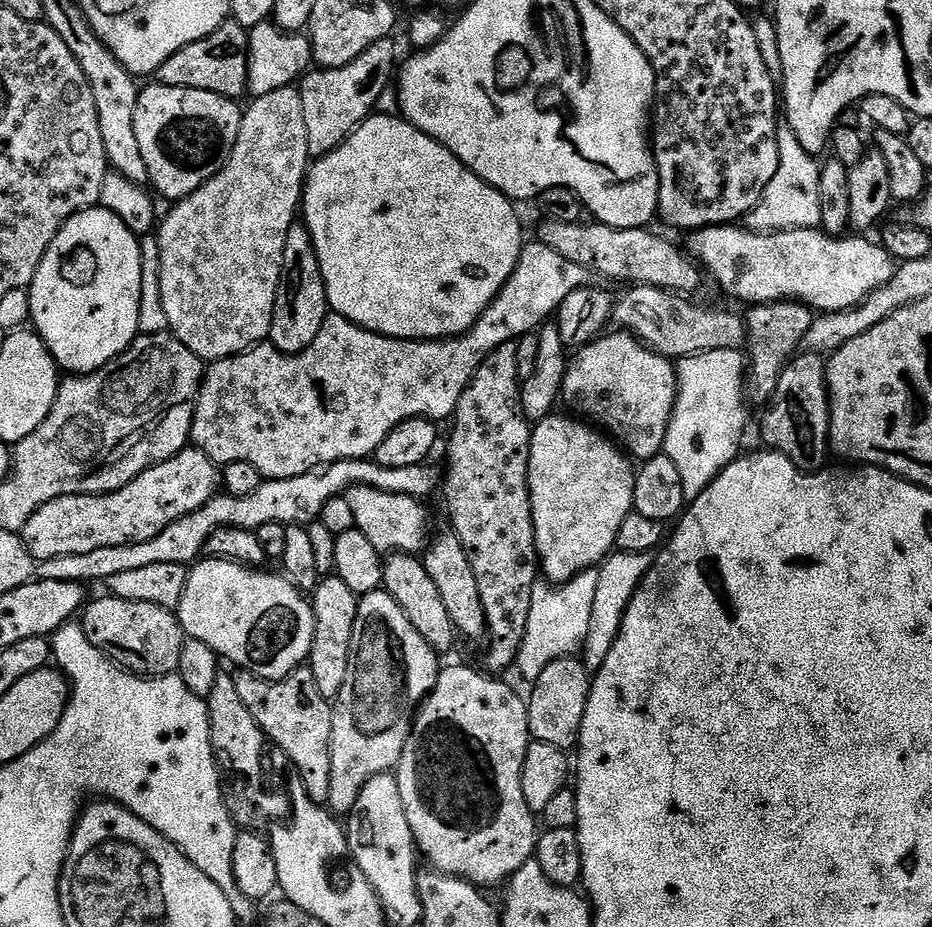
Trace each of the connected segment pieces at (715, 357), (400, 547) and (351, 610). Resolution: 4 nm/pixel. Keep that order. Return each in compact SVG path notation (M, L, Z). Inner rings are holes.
M714 350L697 356L683 357L675 365L676 370L676 405L666 430L663 455L678 466L682 474L682 490L685 501L691 502L726 470L741 455L740 443L744 440L744 431L748 428L748 412L744 395L744 378L746 375L746 356L740 350Z
M354 486L347 493L350 507L354 513L356 528L376 547L381 554L411 552L420 554L425 551L429 539L428 512L421 501L414 496L386 494L384 490L370 486Z
M335 574L326 576L310 593L310 603L314 614L314 642L306 661L306 667L314 674L314 686L318 686L318 694L330 702L342 690L342 682L346 682L346 670L350 666L350 638L354 638L354 618L358 618L360 601Z

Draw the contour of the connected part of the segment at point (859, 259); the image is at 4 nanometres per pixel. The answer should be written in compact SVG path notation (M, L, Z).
M718 224L715 228L695 229L689 235L692 237L688 240L688 248L686 244L686 252L709 277L712 275L716 279L717 286L726 295L736 300L745 300L748 306L775 304L777 300L795 300L811 306L820 314L841 312L861 304L878 286L886 286L898 267L897 261L892 259L884 247L863 240L860 234L837 238L816 226L788 228L785 232L747 232L744 228L736 227L740 226Z

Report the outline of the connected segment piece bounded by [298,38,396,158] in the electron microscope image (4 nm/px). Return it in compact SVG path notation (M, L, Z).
M389 38L374 42L374 46L362 50L362 54L358 54L358 58L354 58L354 62L346 62L346 66L337 68L317 67L315 70L309 71L299 81L298 87L302 98L302 122L306 122L306 146L309 157L322 158L333 152L340 143L351 136L356 127L363 124L369 116L376 112L378 94L382 94L382 90L389 88L391 80L388 79L391 76L393 79L394 76L394 68L392 72L392 63L396 60L394 41L395 39Z

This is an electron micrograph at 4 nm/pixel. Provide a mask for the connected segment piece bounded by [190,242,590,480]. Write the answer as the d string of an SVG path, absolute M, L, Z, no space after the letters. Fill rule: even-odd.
M528 242L520 251L520 260L516 264L514 274L510 274L506 286L502 286L502 290L496 295L492 305L481 314L478 322L474 322L472 329L463 332L461 336L447 340L396 340L392 336L380 336L376 332L368 332L365 328L359 328L357 324L346 318L329 314L322 322L322 330L318 330L318 338L314 338L314 342L310 342L310 346L299 352L297 356L287 356L286 353L279 352L271 342L265 342L257 344L255 348L249 348L246 352L240 352L237 356L211 361L207 365L204 380L200 384L200 392L196 395L191 443L195 447L201 448L218 466L230 462L250 462L250 466L254 466L254 470L258 470L261 477L270 480L294 478L298 474L314 472L317 468L322 468L326 464L333 464L339 460L371 457L378 450L378 446L382 446L386 434L390 434L390 430L394 430L394 426L398 426L402 422L412 420L415 416L421 416L423 420L433 422L441 422L440 420L444 419L447 421L449 418L455 417L458 398L462 398L462 390L466 390L466 386L474 378L478 366L482 366L482 362L486 362L486 358L490 358L490 354L494 354L494 350L498 350L498 346L513 343L528 332L536 332L541 325L555 317L556 311L560 309L560 304L566 302L566 298L570 298L570 294L574 294L574 290L587 288L589 284L590 274L585 268L578 266L578 262L570 262L566 258L562 258L562 254L554 254L554 250L550 250L550 246L539 242L533 242L533 244Z

